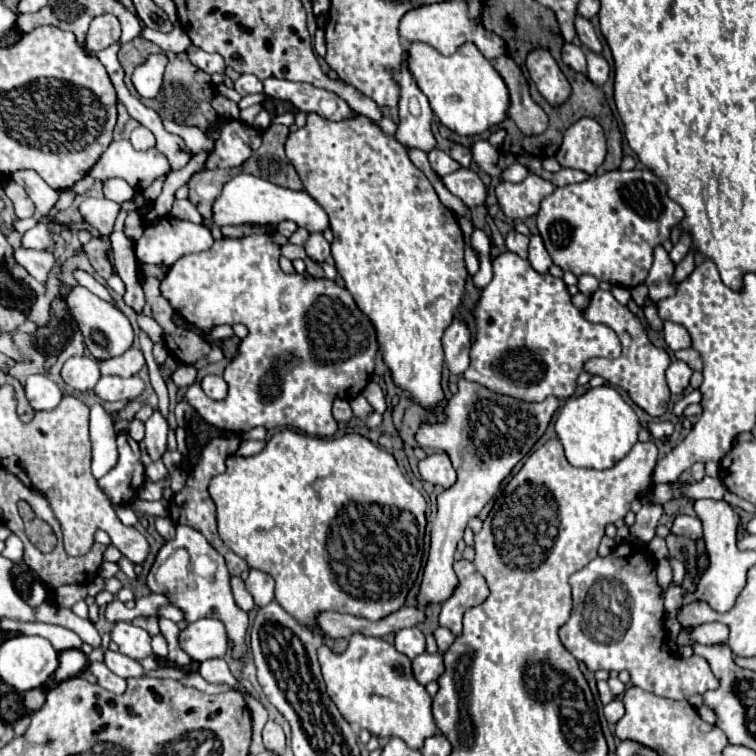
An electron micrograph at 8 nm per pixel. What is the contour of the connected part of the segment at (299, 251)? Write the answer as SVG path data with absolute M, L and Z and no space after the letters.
M285 245L283 249L281 249L281 255L283 257L287 257L287 259L305 259L305 249L303 247L299 247L299 245Z

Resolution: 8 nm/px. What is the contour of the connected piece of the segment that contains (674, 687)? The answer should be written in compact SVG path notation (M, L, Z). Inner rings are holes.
M621 543L609 557L597 557L573 573L573 611L559 631L563 647L589 671L629 671L633 685L667 699L687 699L717 689L719 681L703 657L683 659L661 651L665 611L655 583L655 567L655 559L647 557L643 547Z

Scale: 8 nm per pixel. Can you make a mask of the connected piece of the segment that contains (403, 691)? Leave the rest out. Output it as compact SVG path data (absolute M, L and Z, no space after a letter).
M355 633L349 637L349 647L343 655L335 655L327 645L321 645L319 663L329 697L351 725L367 729L377 737L401 737L411 749L423 749L425 739L437 735L439 729L431 711L431 695L413 677L411 659L391 643Z

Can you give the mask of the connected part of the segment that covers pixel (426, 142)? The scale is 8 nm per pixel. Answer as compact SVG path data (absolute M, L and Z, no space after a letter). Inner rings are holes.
M403 53L399 69L393 73L393 81L399 87L399 127L397 127L397 141L409 147L417 147L429 151L435 147L435 137L431 131L433 111L429 107L427 97L417 87L409 65L407 53Z

